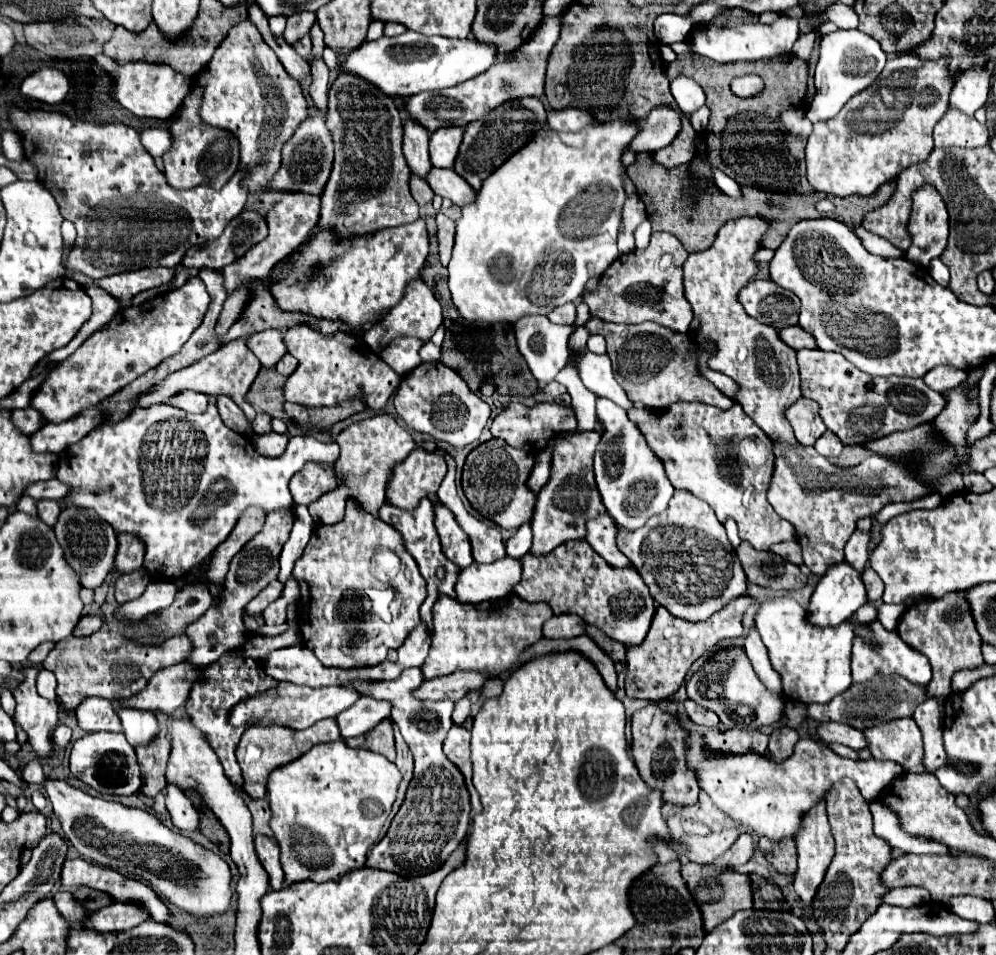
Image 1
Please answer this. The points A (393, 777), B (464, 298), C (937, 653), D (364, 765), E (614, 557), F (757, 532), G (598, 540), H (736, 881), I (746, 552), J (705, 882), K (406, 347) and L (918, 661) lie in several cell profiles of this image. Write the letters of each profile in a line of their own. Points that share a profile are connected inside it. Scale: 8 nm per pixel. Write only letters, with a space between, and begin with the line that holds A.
A D
B
C
E G
F
H J
I
K
L

